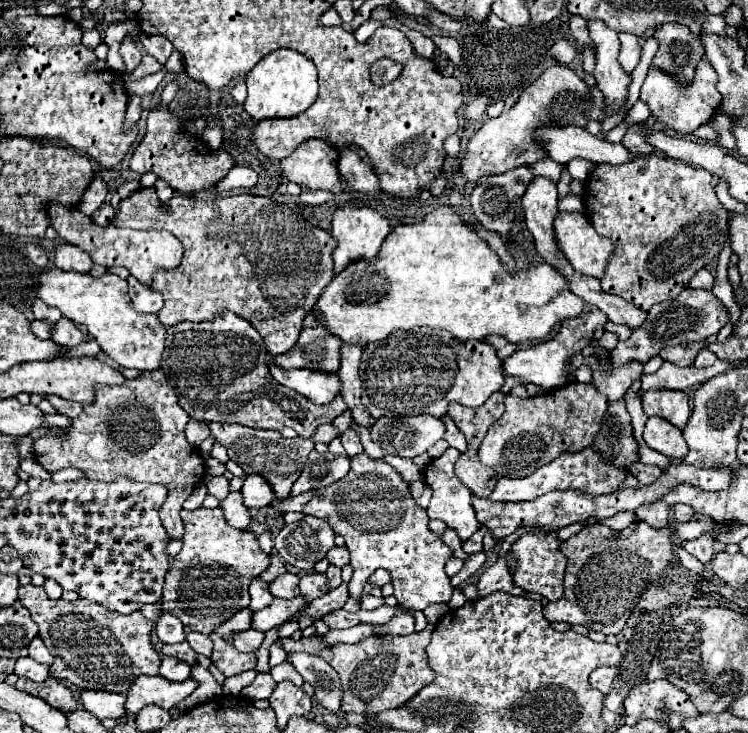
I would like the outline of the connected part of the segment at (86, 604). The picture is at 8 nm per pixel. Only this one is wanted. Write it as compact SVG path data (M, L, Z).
M27 584L19 588L19 602L31 612L35 624L39 626L39 638L53 654L55 662L49 668L49 676L55 680L67 680L81 690L107 690L125 694L133 680L141 674L157 674L159 672L159 654L151 644L153 624L141 614L133 612L131 616L123 616L119 612L107 612L99 604L91 604L91 600L49 600L43 586Z

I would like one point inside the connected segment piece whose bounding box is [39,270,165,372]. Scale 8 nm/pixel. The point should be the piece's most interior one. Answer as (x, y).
(134, 340)

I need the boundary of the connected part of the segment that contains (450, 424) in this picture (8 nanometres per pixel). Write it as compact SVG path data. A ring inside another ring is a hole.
M445 416L443 418L445 422L447 422L447 432L445 432L445 440L449 442L449 446L453 446L453 448L457 448L461 454L467 450L467 442L465 442L465 436L461 434L461 430L455 426L455 422L449 418L449 416Z

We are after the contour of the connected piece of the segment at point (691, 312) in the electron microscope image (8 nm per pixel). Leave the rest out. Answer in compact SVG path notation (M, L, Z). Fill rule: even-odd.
M685 288L677 298L655 304L649 312L645 322L639 328L631 330L631 336L625 342L619 342L609 352L609 362L613 366L623 366L627 362L641 362L645 364L649 358L657 356L661 348L665 346L677 346L681 342L693 342L693 340L705 340L707 336L717 334L729 320L729 314L725 306L719 302L719 298L713 296L713 292L707 290L691 290Z

